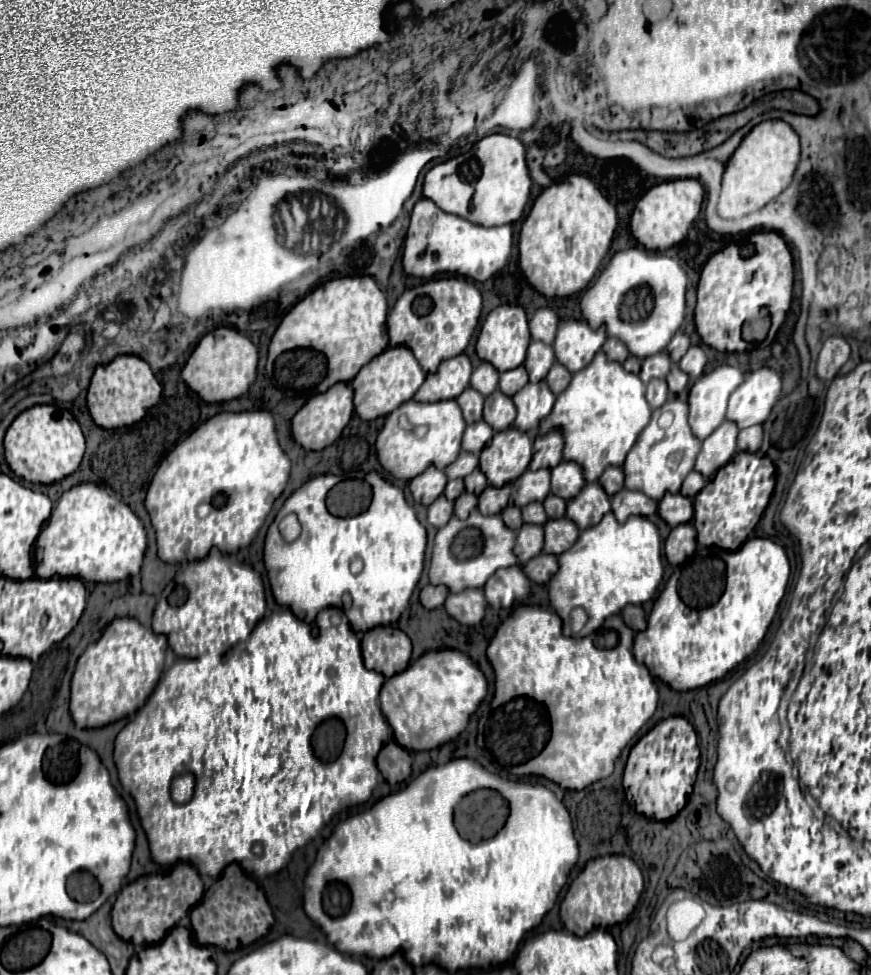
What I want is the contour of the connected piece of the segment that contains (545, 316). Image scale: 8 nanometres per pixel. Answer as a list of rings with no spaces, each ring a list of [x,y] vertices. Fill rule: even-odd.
[[[550,308],[536,310],[534,318],[530,320],[530,334],[532,340],[540,340],[544,344],[552,344],[558,328],[558,316]]]

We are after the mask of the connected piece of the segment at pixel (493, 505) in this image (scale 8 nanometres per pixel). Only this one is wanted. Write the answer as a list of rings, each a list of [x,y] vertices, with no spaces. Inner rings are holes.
[[[510,484],[502,488],[486,486],[486,490],[478,498],[478,508],[482,514],[500,514],[506,508],[508,498],[510,498]]]

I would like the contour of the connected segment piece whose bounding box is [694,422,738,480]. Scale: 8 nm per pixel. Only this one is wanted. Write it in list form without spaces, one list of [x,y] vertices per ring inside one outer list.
[[[724,422],[718,426],[704,442],[702,450],[696,458],[696,472],[702,472],[706,480],[712,480],[718,472],[718,468],[726,466],[736,456],[736,436],[738,426],[734,422]]]

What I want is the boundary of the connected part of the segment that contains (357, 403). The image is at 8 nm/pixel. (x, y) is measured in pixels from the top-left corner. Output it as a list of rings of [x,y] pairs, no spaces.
[[[396,346],[396,348],[386,348],[386,352],[378,354],[370,364],[366,364],[358,376],[350,382],[354,388],[354,412],[364,420],[376,420],[380,416],[390,414],[394,408],[400,404],[412,400],[420,384],[424,382],[426,372],[420,368],[418,360],[406,346]]]

